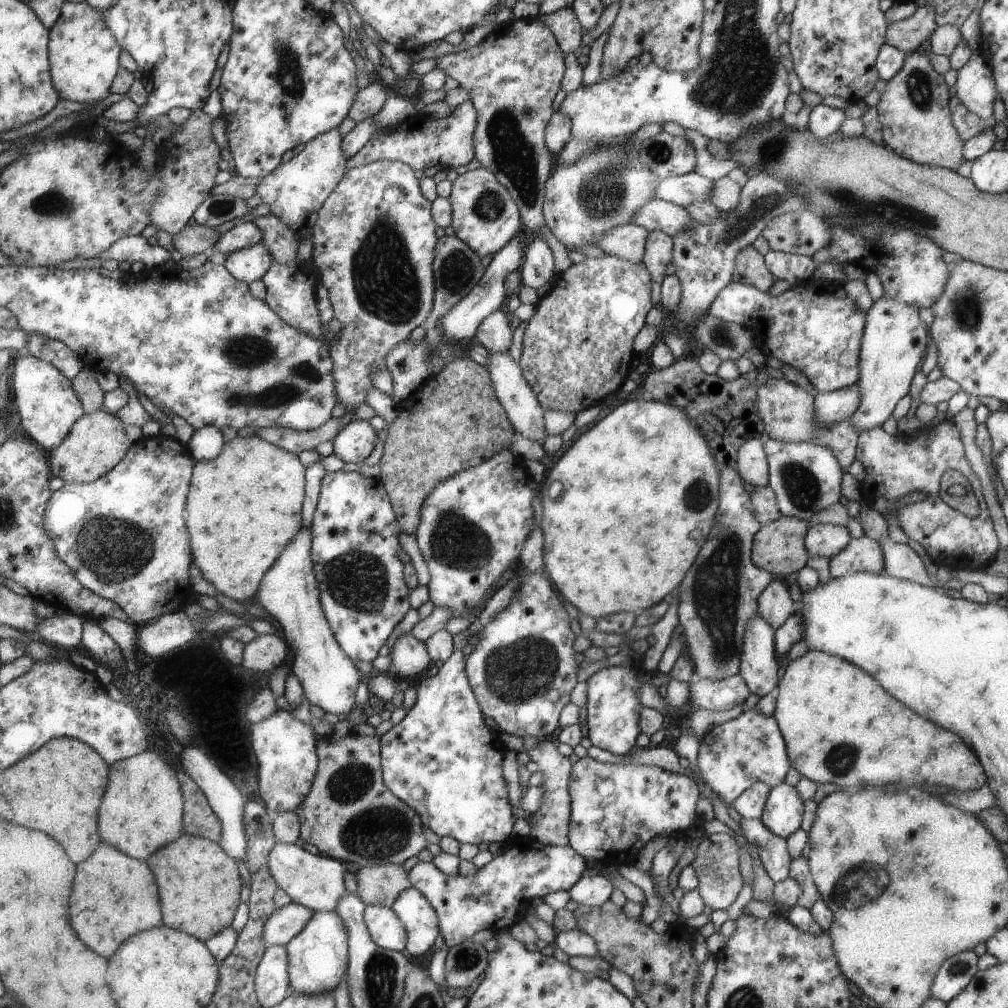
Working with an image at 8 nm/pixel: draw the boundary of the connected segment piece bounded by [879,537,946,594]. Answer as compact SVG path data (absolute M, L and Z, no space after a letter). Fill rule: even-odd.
M890 537L882 538L879 544L884 552L884 573L888 576L916 582L942 594L946 592L930 579L922 559L910 545L894 544Z

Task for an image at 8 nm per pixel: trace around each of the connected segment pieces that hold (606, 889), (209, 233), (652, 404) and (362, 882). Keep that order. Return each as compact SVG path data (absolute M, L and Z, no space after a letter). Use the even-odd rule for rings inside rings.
M600 874L594 876L582 876L580 880L570 888L568 894L579 905L598 907L610 899L614 892L612 881Z
M196 223L194 226L186 225L176 236L172 237L172 246L183 257L195 254L208 253L210 248L220 240L220 232L215 227Z
M620 398L601 419L582 432L576 442L556 460L556 464L548 470L545 479L540 479L539 492L541 494L542 532L544 532L544 566L545 572L566 598L566 602L574 605L581 614L600 618L622 611L636 613L659 603L666 594L670 594L687 576L688 569L695 564L696 557L706 544L716 520L716 506L719 506L720 474L714 466L714 454L708 440L702 438L704 434L692 419L680 408L658 400L645 399L626 400Z
M370 865L355 875L358 896L365 905L392 906L402 890L412 886L410 874L402 865Z

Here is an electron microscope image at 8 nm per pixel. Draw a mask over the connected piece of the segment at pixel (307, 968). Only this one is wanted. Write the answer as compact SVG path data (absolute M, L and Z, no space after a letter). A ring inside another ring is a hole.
M314 911L310 922L304 926L302 932L288 942L286 950L290 992L296 990L302 994L322 994L322 992L334 991L346 976L350 960L347 926L337 912Z

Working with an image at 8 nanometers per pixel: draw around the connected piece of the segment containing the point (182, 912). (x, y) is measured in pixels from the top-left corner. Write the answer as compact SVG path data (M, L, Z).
M185 833L176 842L156 850L146 862L156 870L156 882L160 882L160 902L164 902L162 924L184 930L205 943L232 924L234 910L240 904L242 882L236 862L218 843Z

